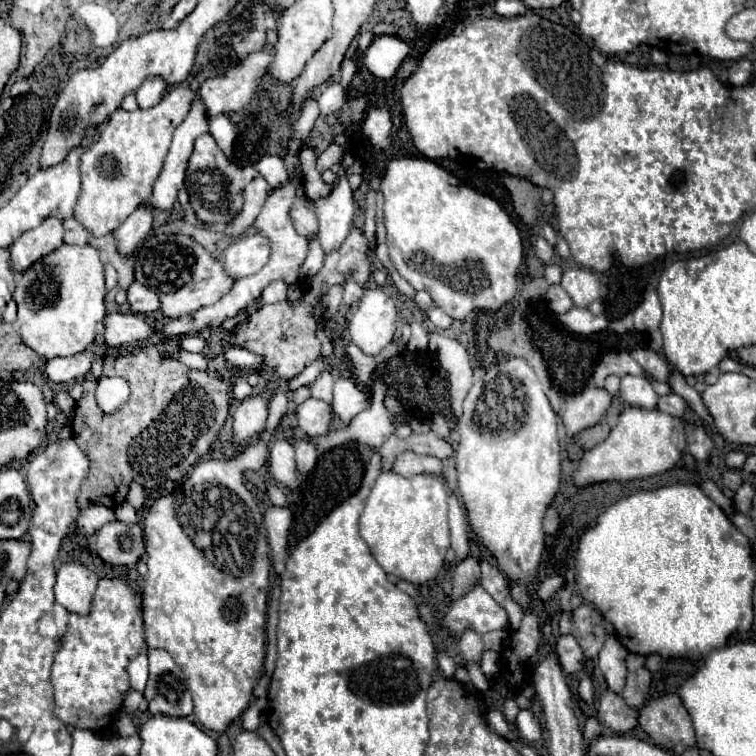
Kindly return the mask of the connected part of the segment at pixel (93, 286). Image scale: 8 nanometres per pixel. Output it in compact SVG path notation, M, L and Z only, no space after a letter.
M63 243L17 279L13 299L19 307L17 323L23 343L47 359L87 351L95 343L97 325L106 317L106 294L99 251L91 245Z

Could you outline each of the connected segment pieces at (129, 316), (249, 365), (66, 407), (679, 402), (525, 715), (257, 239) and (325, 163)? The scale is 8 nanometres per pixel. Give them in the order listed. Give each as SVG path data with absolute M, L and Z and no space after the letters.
M111 313L105 319L105 345L121 347L121 345L133 345L137 341L145 341L155 333L151 323L145 315L135 313Z
M227 343L223 355L225 355L227 363L233 365L233 367L237 367L237 369L255 369L255 367L259 367L259 363L261 363L259 355L247 351L245 347L233 345L233 343Z
M63 389L63 391L59 391L59 393L55 393L55 405L61 409L61 413L65 415L65 419L71 415L71 411L73 411L73 407L75 407L75 399L69 395L69 391L67 389Z
M669 393L669 395L661 395L659 397L659 403L657 403L657 409L663 411L663 413L669 413L669 415L675 415L675 417L681 417L683 411L685 411L687 403L683 397L679 397L677 393Z
M519 711L519 715L517 715L517 731L525 741L531 741L531 743L541 741L541 727L535 721L531 711Z
M247 235L247 237L239 237L235 243L231 243L223 255L223 267L225 271L239 279L239 277L247 277L257 273L269 259L271 255L271 243L267 243L267 237L263 235Z
M329 145L329 147L317 157L317 171L323 173L323 171L331 169L333 165L337 165L337 163L341 161L343 153L345 153L345 151L343 151L339 145Z

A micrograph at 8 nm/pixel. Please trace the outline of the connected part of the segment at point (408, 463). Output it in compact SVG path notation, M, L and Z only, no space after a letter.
M413 451L401 453L399 459L395 461L393 467L395 473L401 473L403 477L413 477L413 475L441 475L443 471L443 461L433 457L433 455L419 455Z

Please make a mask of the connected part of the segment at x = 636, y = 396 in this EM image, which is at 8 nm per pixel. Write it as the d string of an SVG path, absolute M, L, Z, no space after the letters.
M625 375L625 377L621 377L619 399L623 399L629 405L655 409L657 393L653 391L651 383L645 377L641 377L641 375Z

